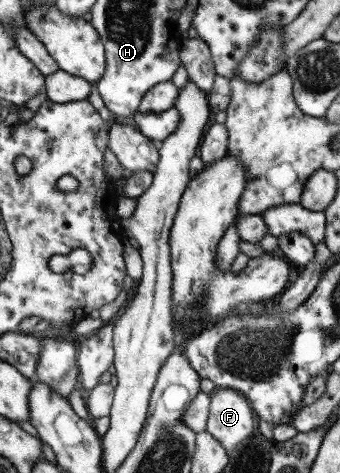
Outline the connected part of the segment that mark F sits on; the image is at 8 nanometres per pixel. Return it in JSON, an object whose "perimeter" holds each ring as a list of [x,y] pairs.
{"perimeter":[[[216,388],[209,394],[205,431],[217,440],[226,452],[230,452],[255,429],[250,407],[241,392]]]}

